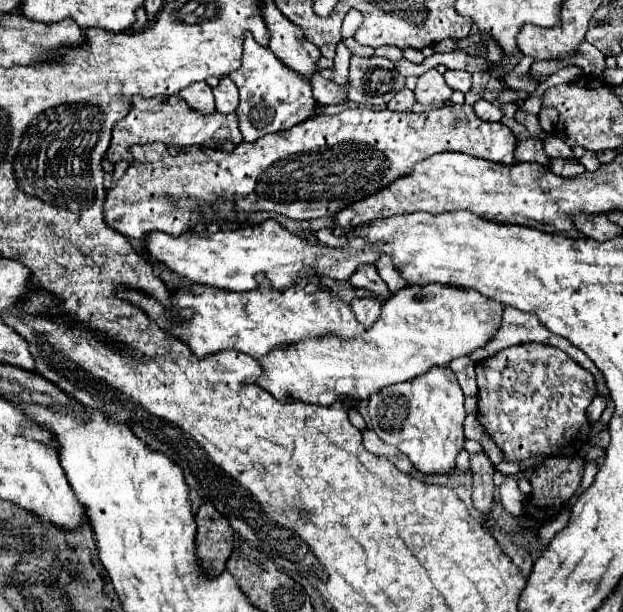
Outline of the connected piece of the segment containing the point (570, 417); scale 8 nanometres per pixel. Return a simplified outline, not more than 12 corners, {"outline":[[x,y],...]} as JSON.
{"outline":[[514,345],[476,363],[478,421],[506,455],[574,457],[594,377]]}

